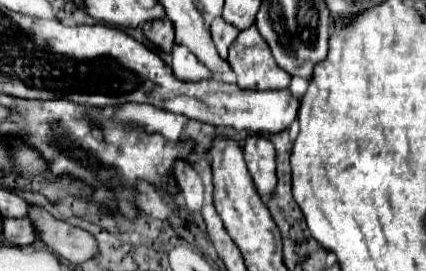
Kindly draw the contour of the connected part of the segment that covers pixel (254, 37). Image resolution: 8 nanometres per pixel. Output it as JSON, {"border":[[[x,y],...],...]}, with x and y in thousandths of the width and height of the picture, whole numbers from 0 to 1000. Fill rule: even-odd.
{"border":[[[599,92],[566,114],[542,159],[533,225],[556,277],[556,314],[570,328],[674,328],[683,306],[683,277],[650,247]]]}

